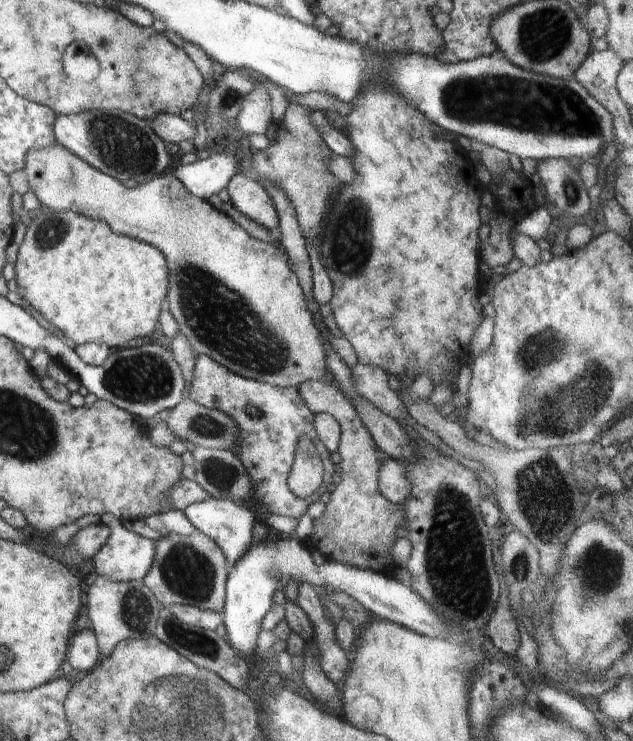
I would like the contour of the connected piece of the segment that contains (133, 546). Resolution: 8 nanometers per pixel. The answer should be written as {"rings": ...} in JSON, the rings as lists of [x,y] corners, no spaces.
{"rings":[[[103,514],[101,522],[110,527],[110,536],[106,544],[92,558],[98,576],[108,578],[112,582],[140,582],[144,580],[150,570],[152,560],[154,560],[154,541],[127,530],[123,523],[118,518],[114,518],[112,514]]]}

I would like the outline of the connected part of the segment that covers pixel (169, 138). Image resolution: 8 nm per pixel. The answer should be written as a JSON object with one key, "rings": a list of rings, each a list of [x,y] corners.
{"rings":[[[158,112],[154,118],[150,118],[149,125],[165,143],[179,144],[182,140],[193,141],[196,138],[193,121],[188,122],[168,112]]]}

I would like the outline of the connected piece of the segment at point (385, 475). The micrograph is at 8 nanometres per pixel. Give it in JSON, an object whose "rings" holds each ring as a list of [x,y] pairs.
{"rings":[[[386,458],[385,462],[380,466],[378,472],[378,484],[382,496],[385,496],[394,502],[394,504],[404,504],[404,500],[408,498],[410,490],[412,490],[412,482],[408,480],[408,466],[398,462],[392,458]]]}

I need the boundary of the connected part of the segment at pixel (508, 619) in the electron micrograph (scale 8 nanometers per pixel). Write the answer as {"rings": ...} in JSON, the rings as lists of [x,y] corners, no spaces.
{"rings":[[[504,600],[498,603],[488,619],[486,632],[503,657],[516,655],[520,648],[520,632],[513,612]]]}

